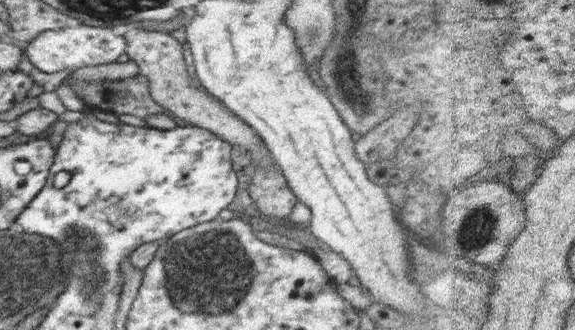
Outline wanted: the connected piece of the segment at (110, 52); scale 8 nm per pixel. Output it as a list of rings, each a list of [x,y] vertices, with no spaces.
[[[74,25],[60,30],[46,30],[41,32],[34,40],[23,46],[28,60],[42,72],[62,72],[62,70],[78,70],[83,66],[96,66],[97,64],[112,64],[117,62],[127,51],[127,40],[121,35],[117,36],[111,27],[90,25]]]

